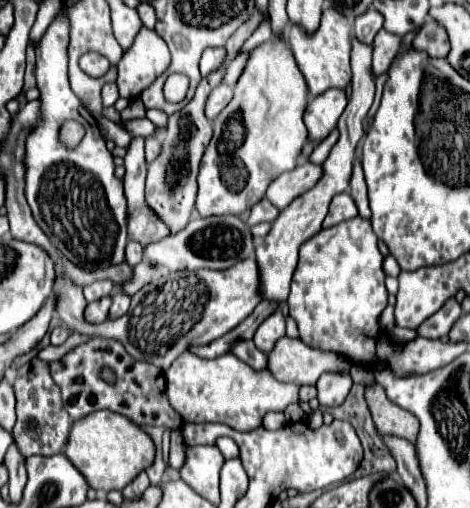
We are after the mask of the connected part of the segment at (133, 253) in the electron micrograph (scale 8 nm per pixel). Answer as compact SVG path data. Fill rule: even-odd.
M129 240L129 242L127 242L127 258L125 258L125 260L135 266L135 264L139 264L139 262L143 260L143 258L141 258L141 252L143 252L143 246L141 246L139 242Z

